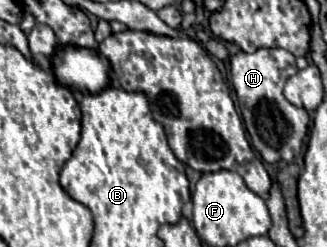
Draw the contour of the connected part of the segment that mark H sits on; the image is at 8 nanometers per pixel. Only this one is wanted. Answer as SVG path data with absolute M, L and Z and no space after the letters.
M260 48L254 54L239 51L231 56L228 54L228 58L230 82L244 116L246 130L252 138L252 146L268 164L292 162L294 156L302 150L310 122L308 112L290 104L282 94L286 80L298 72L294 56L280 48Z

